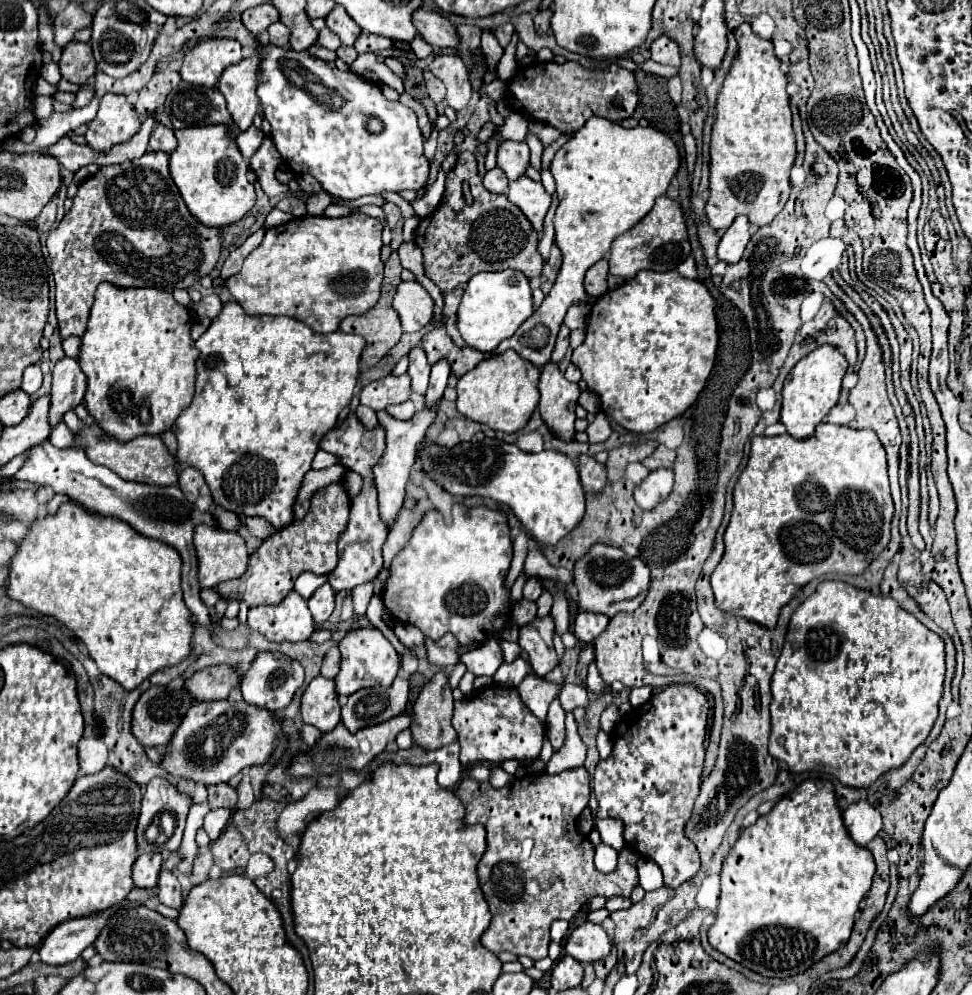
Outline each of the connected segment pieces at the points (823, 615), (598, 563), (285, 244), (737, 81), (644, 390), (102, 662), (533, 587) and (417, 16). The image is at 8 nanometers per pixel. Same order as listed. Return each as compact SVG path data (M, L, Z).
M825 580L817 586L817 590L795 610L791 622L787 626L787 636L783 644L783 652L777 660L775 674L771 680L771 736L769 736L769 754L777 760L785 762L791 772L825 772L835 776L843 786L865 788L871 786L881 774L891 768L899 768L907 762L911 752L925 742L929 736L935 720L937 720L937 706L943 694L943 678L945 678L945 650L943 640L925 628L913 614L905 612L893 598L889 596L873 596L869 590L853 588L851 584L839 580Z
M593 544L585 556L575 560L573 584L577 588L579 608L587 612L601 612L615 616L617 612L633 612L647 596L651 572L639 558L629 558L621 548L607 544Z
M361 212L341 218L327 218L327 216L295 218L289 224L267 230L263 242L245 258L241 272L229 276L225 286L247 314L289 316L301 320L313 332L321 334L335 332L345 316L365 314L379 300L381 280L383 280L383 262L379 258L383 246L381 232L383 232L381 220Z
M743 22L735 30L735 40L739 52L731 62L731 68L725 76L723 90L717 96L715 104L715 124L711 132L709 148L709 200L705 202L705 216L709 226L715 230L725 230L737 216L747 216L753 226L769 224L785 206L789 198L789 172L795 162L795 134L791 128L791 110L789 96L785 92L787 76L781 72L781 62L773 54L773 42L763 40L753 34L751 24Z
M641 270L635 278L623 282L619 288L615 290L609 290L605 292L601 298L597 298L597 302L593 304L591 308L591 314L589 314L589 324L587 324L587 336L583 340L581 346L577 346L573 350L573 358L571 362L581 370L583 374L583 380L587 382L589 390L595 392L601 400L601 408L603 412L613 418L619 426L623 426L625 430L629 432L635 432L635 434L647 434L647 432L653 432L655 428L667 424L669 420L681 416L699 396L699 392L703 390L711 370L713 370L713 362L715 362L715 354L717 354L717 318L715 318L715 300L713 296L709 294L709 290L697 282L697 280L689 280L689 278L683 278L681 274L677 274L675 270L671 272L651 272L651 270Z
M75 502L61 504L57 514L49 514L49 516L33 522L33 528L23 538L23 542L19 542L17 552L11 558L11 562L9 562L7 594L9 594L11 600L21 602L25 608L31 608L35 612L53 616L55 620L65 624L69 630L73 630L73 634L85 644L89 656L97 662L101 672L107 674L109 678L117 680L125 690L137 688L145 678L149 678L153 672L157 672L157 670L161 670L165 666L179 664L181 660L187 658L187 654L191 650L193 626L191 626L191 620L189 620L189 608L185 606L183 594L181 594L181 556L177 554L177 550L173 550L171 546L165 546L163 542L157 542L157 540L151 540L151 538L145 538L145 536L137 534L127 522L123 522L119 518L111 518L111 516L101 516L101 514L89 512L81 504L75 504Z
M530 577L523 587L523 598L536 602L542 592L542 580L537 577Z
M421 6L413 12L413 24L419 36L433 48L455 48L455 44L459 44L455 26L437 12L431 12Z

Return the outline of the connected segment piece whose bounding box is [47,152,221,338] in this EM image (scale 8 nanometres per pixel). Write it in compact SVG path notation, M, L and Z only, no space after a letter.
M147 152L137 160L129 160L117 166L103 166L95 176L83 180L79 184L77 196L73 198L73 210L69 214L65 214L65 218L61 220L61 224L57 228L51 230L49 238L47 238L47 248L49 248L49 256L51 256L51 272L55 280L55 307L56 316L59 320L59 330L61 336L69 336L69 334L77 334L81 336L85 332L87 326L87 318L89 318L89 310L91 310L91 300L95 294L95 288L99 286L99 282L113 282L115 286L123 286L123 288L141 288L141 286L151 286L151 288L159 288L159 290L169 290L173 292L175 288L189 288L195 282L199 282L203 276L207 276L213 266L217 264L219 258L219 250L221 250L221 232L219 230L209 230L207 226L201 226L201 222L197 222L197 218L193 218L175 186L175 182L171 180L169 174L169 154L167 152Z

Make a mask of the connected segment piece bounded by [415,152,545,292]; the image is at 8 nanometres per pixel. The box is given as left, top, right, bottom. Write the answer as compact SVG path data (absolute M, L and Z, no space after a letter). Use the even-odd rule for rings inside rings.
M459 152L457 164L447 176L445 192L439 208L423 218L415 230L415 244L423 250L425 276L431 278L443 292L465 286L469 278L483 270L517 268L527 278L541 276L545 260L537 250L539 234L521 210L507 200L507 196L489 194L477 174L477 162L471 152ZM463 182L469 184L473 202L467 204L463 196Z

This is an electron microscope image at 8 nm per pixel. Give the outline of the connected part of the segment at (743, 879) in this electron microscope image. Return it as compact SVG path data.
M825 778L805 780L791 794L787 794L781 800L777 800L769 814L759 816L755 824L743 828L739 840L733 844L733 848L727 854L727 858L723 860L723 870L721 870L721 896L719 896L719 906L717 906L717 914L715 914L715 924L707 932L709 944L715 950L719 950L721 954L725 954L727 958L739 962L741 966L745 966L745 968L749 968L749 970L753 970L753 972L757 972L761 976L769 976L769 978L789 978L789 976L801 974L809 966L813 966L815 962L819 962L825 954L831 954L833 950L837 950L839 946L843 946L849 940L851 928L853 928L853 922L855 922L855 914L859 910L859 902L869 892L873 874L875 874L873 854L869 854L867 848L857 846L849 838L849 832L843 826L841 810L837 806L837 800L835 800L835 792L833 792L831 782L825 780Z

